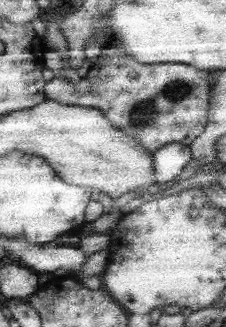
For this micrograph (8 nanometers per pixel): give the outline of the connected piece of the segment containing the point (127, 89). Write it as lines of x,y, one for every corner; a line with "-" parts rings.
108,44
102,54
96,58
96,62
90,66
88,74
78,82
70,84
66,78
50,78
44,84
46,100
54,100
58,104
68,106
82,106
82,108
94,108
104,112
108,122
134,138
148,154
154,154
160,150
160,146
166,144
182,144
190,146
192,140
202,134
206,126
206,114
210,110
210,74
204,70
196,70
194,66
186,64
142,64
134,62
132,58
126,58
126,54
120,52
120,46

